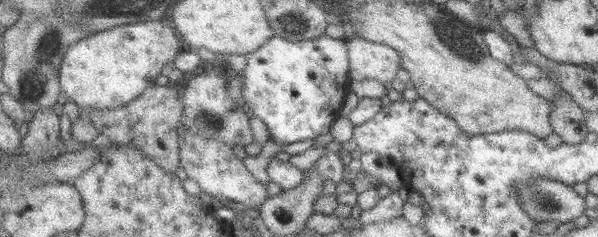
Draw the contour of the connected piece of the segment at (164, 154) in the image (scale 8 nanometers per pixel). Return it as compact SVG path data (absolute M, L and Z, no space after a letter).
M154 85L133 102L119 108L93 110L78 107L78 110L80 117L92 120L100 134L106 136L112 143L142 149L142 153L157 161L167 172L174 172L182 166L179 133L185 112L182 98L182 89L178 86Z

